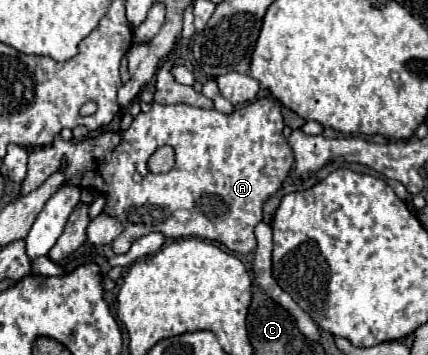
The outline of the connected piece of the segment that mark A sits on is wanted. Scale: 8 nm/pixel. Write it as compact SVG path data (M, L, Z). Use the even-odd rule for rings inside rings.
M272 97L256 99L254 103L244 105L244 107L236 109L236 111L232 111L232 113L228 113L228 115L226 115L226 113L220 113L220 111L216 111L216 109L198 109L198 107L192 107L192 105L158 105L158 103L152 103L152 109L150 109L146 115L140 113L140 115L134 119L134 123L130 125L130 129L124 131L124 133L120 133L120 131L118 131L118 133L102 133L102 135L96 137L96 139L84 139L84 141L78 141L78 143L74 143L74 141L64 141L64 139L58 135L58 137L52 141L52 145L48 145L48 147L36 147L34 151L30 151L30 157L28 157L28 175L26 175L24 183L22 183L20 195L26 195L26 193L34 191L38 185L42 185L52 173L56 173L56 171L62 167L62 159L66 157L66 161L68 161L68 165L66 165L68 181L66 181L66 183L68 183L68 185L80 185L80 187L94 187L94 189L98 189L100 193L104 193L104 195L108 197L108 205L106 205L104 213L112 213L112 215L120 217L122 225L124 225L124 231L122 231L120 237L116 237L116 241L112 243L114 253L128 253L128 249L132 247L132 243L134 243L136 239L148 235L148 233L162 233L162 235L168 237L168 239L192 237L192 235L194 235L194 237L200 237L200 239L218 241L218 243L222 243L224 247L228 247L230 251L234 251L234 253L238 253L238 255L246 255L246 253L250 253L250 251L256 249L254 227L262 221L262 207L264 207L266 199L272 197L272 195L282 187L282 183L284 183L284 179L286 179L286 175L288 175L288 171L292 169L292 163L294 163L292 149L290 149L288 141L284 139L282 129L284 129L284 119L282 119L282 115L280 115L280 105L278 105ZM162 145L170 145L170 147L174 149L174 153L176 153L176 165L174 165L174 169L170 169L168 173L150 173L150 171L148 171L148 159L150 159L150 155L152 155L158 147L162 147Z

